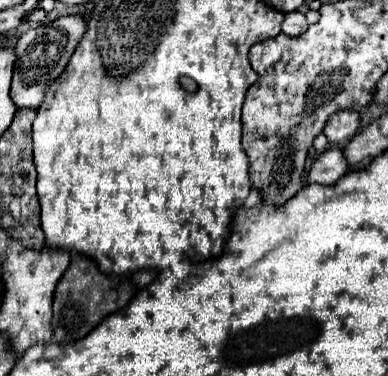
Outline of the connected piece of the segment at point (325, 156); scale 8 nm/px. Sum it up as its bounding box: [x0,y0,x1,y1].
[305,148,349,186]

